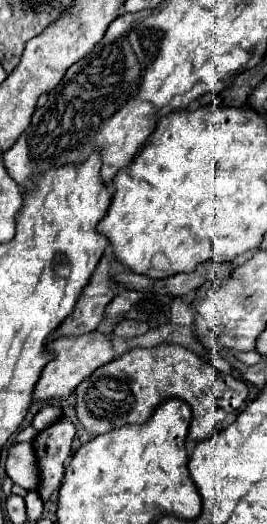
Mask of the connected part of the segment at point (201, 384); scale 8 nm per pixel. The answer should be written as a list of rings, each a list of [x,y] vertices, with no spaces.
[[[157,345],[151,349],[135,347],[99,367],[91,377],[79,383],[75,389],[75,411],[85,431],[91,437],[97,437],[129,423],[141,425],[149,419],[149,415],[153,415],[155,407],[167,399],[181,399],[193,411],[187,439],[205,441],[217,435],[217,427],[225,421],[227,415],[241,409],[247,393],[249,389],[241,379],[223,373],[217,375],[211,365],[201,361],[189,349],[179,345]]]

